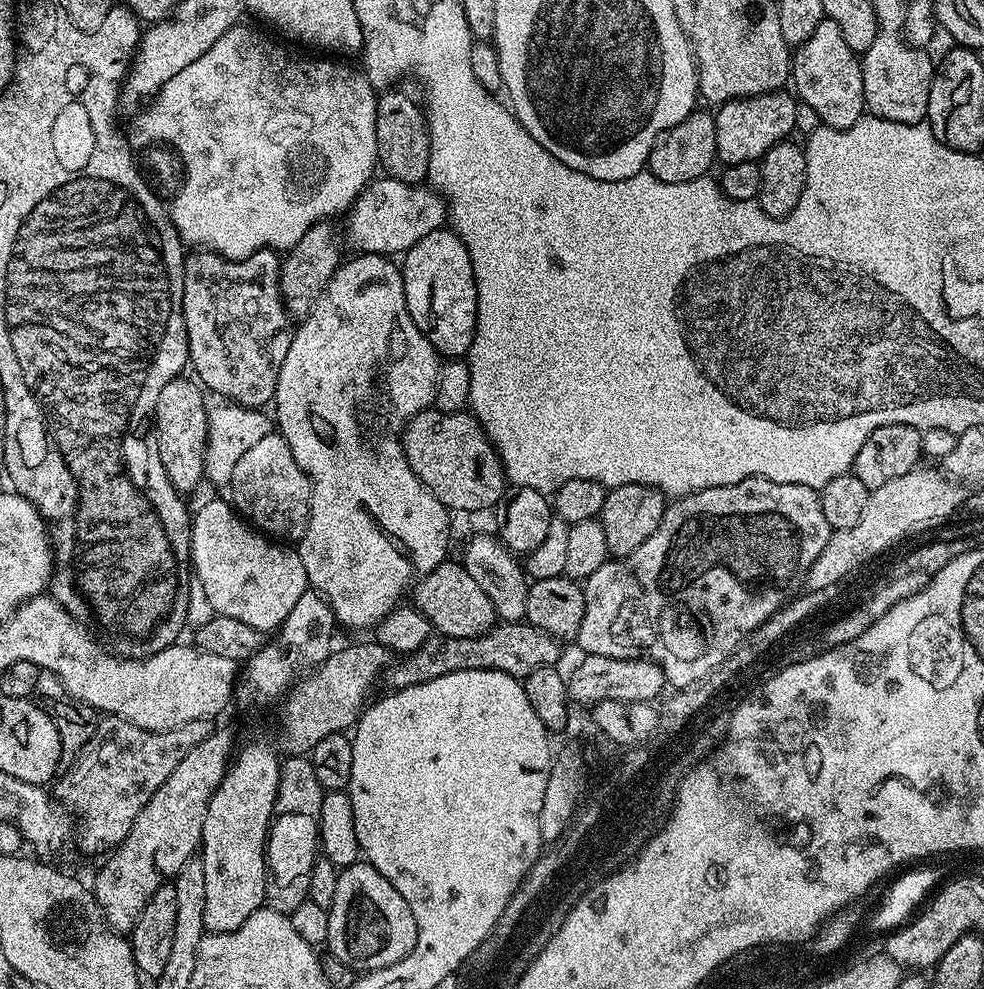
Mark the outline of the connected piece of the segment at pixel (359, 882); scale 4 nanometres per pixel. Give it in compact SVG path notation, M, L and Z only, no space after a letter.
M357 862L337 871L334 902L328 909L330 934L327 947L357 973L376 972L407 956L416 941L416 923L406 898L367 862Z

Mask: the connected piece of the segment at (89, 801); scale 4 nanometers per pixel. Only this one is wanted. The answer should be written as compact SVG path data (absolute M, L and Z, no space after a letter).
M105 715L97 723L92 741L85 748L80 749L75 760L67 765L68 773L64 777L61 775L55 781L56 799L73 813L84 812L78 816L78 840L80 836L81 846L88 852L100 852L103 848L115 849L116 845L126 838L126 834L130 834L130 826L134 826L134 818L138 818L146 802L150 802L154 790L158 790L158 786L162 786L162 782L166 782L166 778L174 774L174 766L178 766L178 762L182 762L182 758L186 758L186 754L190 754L190 750L194 750L194 746L198 746L198 742L205 740L213 730L212 720L195 720L186 722L186 726L178 726L169 732L151 732L134 726L134 722Z

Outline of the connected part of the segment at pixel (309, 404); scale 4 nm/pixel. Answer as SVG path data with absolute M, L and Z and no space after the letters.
M364 252L363 254L357 254L353 260L345 259L341 263L340 267L336 269L336 273L330 278L330 282L324 287L324 292L314 302L314 306L310 309L307 316L303 317L295 325L292 333L292 341L290 342L290 350L286 350L286 358L282 362L282 370L278 374L276 379L276 386L274 389L274 409L276 408L276 414L274 413L274 424L278 429L279 435L284 437L284 441L290 446L290 454L294 456L294 462L298 464L300 469L308 476L309 482L312 483L312 497L310 498L310 514L308 515L308 529L304 531L304 536L298 541L298 551L300 554L300 561L302 566L306 566L306 578L309 585L315 591L319 592L323 596L325 602L332 608L333 615L336 616L337 625L341 629L343 628L368 628L368 630L375 629L377 624L382 622L382 618L386 618L386 614L390 614L390 610L394 610L401 603L400 600L405 599L406 593L413 587L414 577L422 577L426 574L430 574L440 564L445 563L446 557L444 556L448 552L448 516L450 517L449 509L442 506L442 502L438 502L438 498L434 498L434 494L429 490L425 484L414 474L414 470L410 470L410 462L406 462L406 456L404 454L404 448L400 445L401 433L403 433L405 424L408 421L414 419L418 413L423 412L425 408L429 407L436 399L436 374L438 371L438 353L427 338L420 333L418 326L414 326L414 322L410 318L408 313L408 307L406 306L406 294L404 293L404 274L398 267L395 259L387 256L377 256L374 252Z

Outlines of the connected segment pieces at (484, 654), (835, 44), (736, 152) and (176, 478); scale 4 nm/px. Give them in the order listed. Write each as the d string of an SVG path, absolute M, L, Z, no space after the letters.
M500 622L493 626L489 632L483 632L478 634L474 638L450 638L449 636L441 636L439 634L434 634L426 642L422 642L422 646L418 646L413 652L407 653L403 657L404 660L401 664L393 663L391 667L385 671L382 677L382 684L385 684L385 689L395 690L398 688L405 688L406 686L414 686L415 684L421 684L422 682L430 682L434 678L442 678L442 674L454 674L458 670L498 670L502 674L510 674L515 676L517 680L523 682L530 674L534 674L534 670L539 668L550 668L557 663L556 659L560 656L560 648L562 648L561 641L557 640L555 636L546 634L546 630L538 630L533 624L527 622Z
M827 18L818 22L814 34L795 49L790 60L790 84L795 95L818 114L826 128L849 128L865 115L863 73L861 57L846 46L838 22Z
M781 90L767 92L757 96L744 96L741 100L727 100L725 104L715 109L716 125L714 138L716 139L716 159L721 165L727 166L738 162L759 162L776 144L783 144L789 139L788 135L796 132L795 114L798 100L791 91Z
M177 378L162 386L162 394L158 394L154 431L158 454L162 458L162 466L166 466L170 482L177 492L189 494L205 479L204 448L207 446L209 405L204 404L205 393L201 385L195 379L184 379Z

